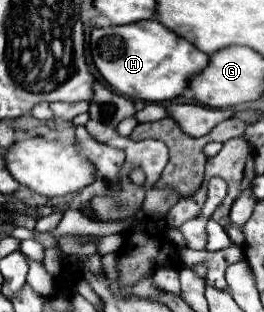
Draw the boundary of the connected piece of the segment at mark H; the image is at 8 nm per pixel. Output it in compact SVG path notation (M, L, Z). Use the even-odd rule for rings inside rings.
M159 20L95 28L91 32L91 56L99 74L117 94L145 102L179 98L189 88L191 78L203 72L209 64L209 54L197 50L189 40L177 36Z

